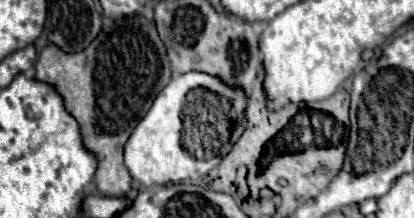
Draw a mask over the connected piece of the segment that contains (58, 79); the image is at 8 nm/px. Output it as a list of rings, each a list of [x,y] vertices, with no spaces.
[[[125,16],[121,22],[115,22],[111,32],[101,32],[85,50],[67,54],[59,46],[49,44],[43,48],[39,62],[37,62],[37,80],[53,84],[59,94],[63,94],[65,106],[69,114],[73,114],[83,130],[83,140],[85,146],[97,154],[99,166],[95,174],[95,184],[97,190],[105,196],[123,196],[131,188],[131,174],[123,162],[123,148],[125,142],[129,140],[131,132],[135,130],[137,122],[147,114],[151,108],[151,102],[157,96],[157,90],[161,92],[167,82],[171,80],[171,64],[167,58],[167,50],[163,40],[157,34],[155,20],[149,20],[145,16]]]

